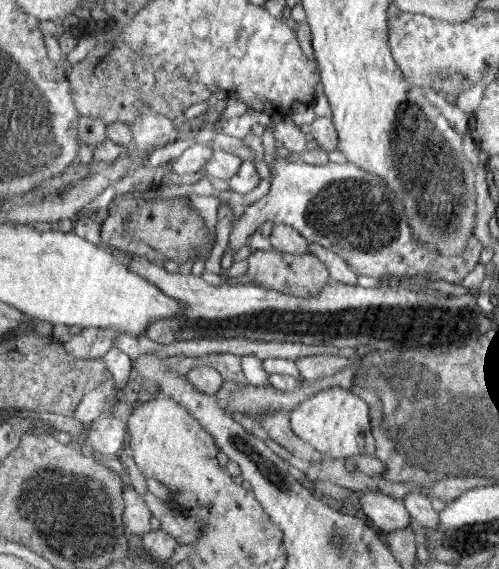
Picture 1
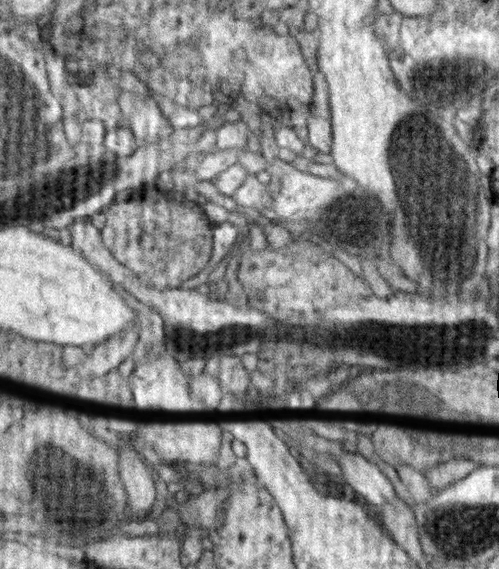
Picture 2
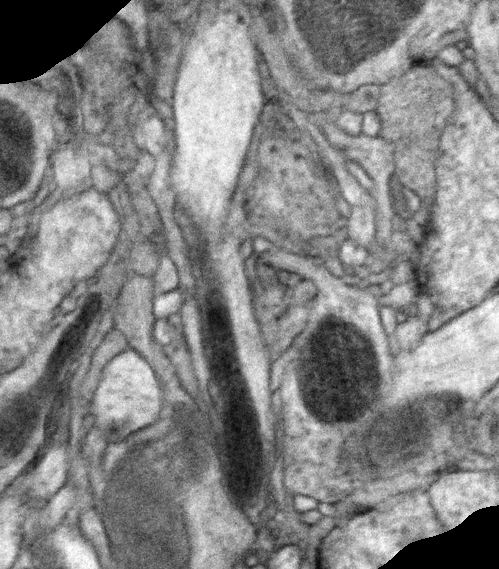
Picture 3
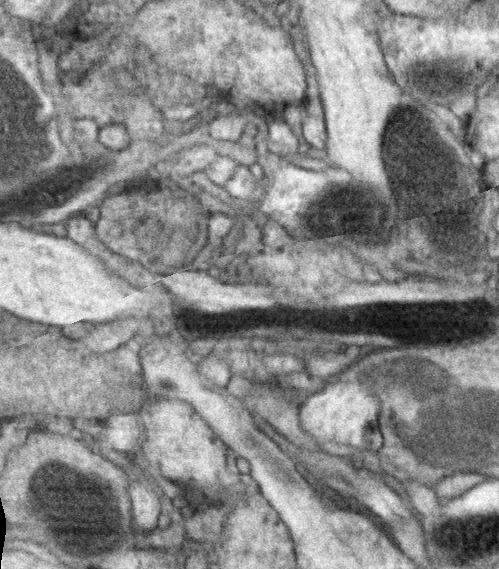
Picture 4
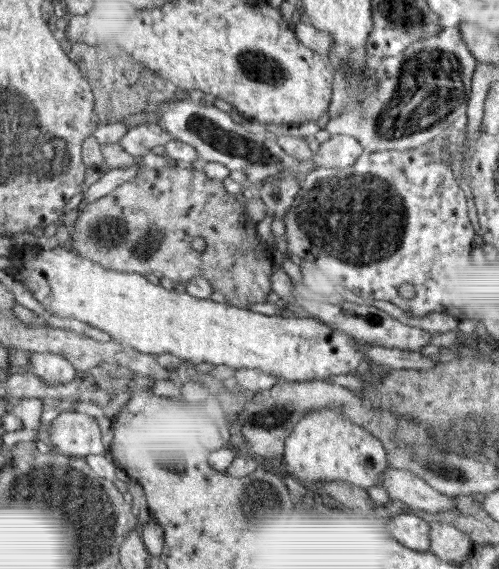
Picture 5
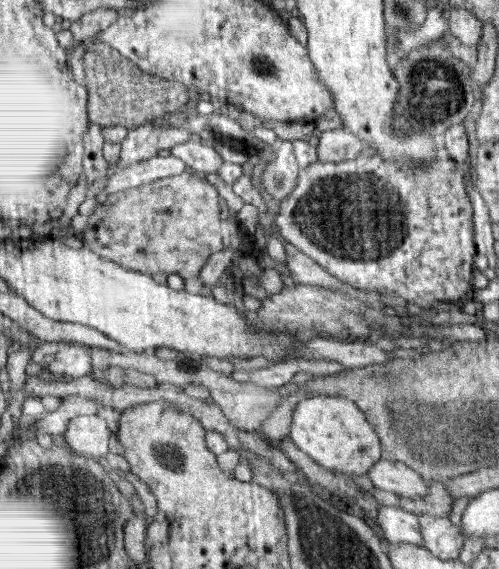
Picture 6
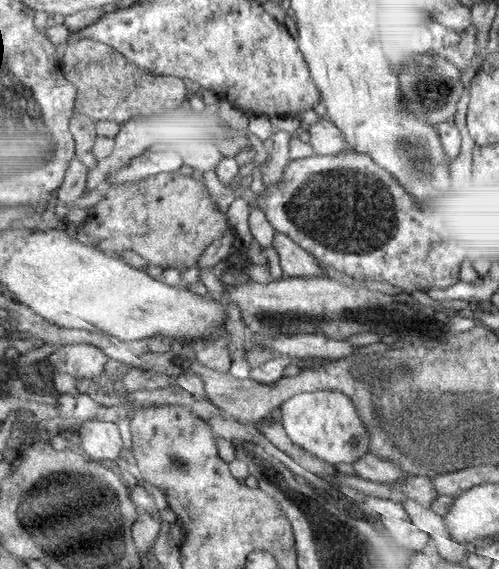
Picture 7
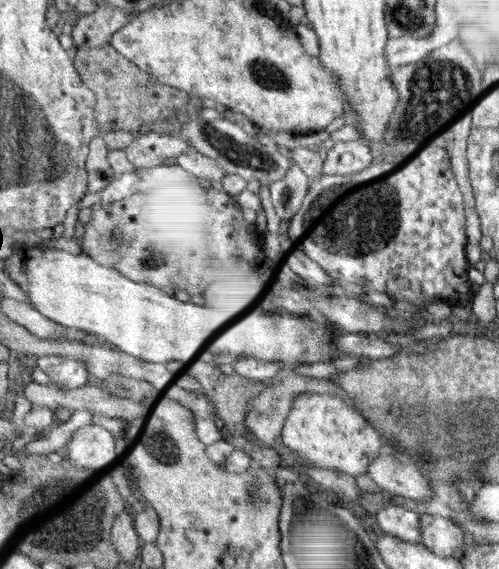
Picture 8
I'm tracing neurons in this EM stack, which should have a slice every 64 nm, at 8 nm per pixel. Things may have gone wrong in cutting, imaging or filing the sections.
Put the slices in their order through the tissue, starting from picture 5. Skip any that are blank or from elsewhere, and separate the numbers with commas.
5, 8, 6, 7, 3, 1, 4, 2

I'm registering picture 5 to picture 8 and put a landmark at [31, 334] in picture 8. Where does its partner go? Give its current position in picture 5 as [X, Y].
[27, 329]

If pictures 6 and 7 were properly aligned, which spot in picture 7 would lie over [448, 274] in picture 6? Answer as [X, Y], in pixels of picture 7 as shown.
[439, 269]

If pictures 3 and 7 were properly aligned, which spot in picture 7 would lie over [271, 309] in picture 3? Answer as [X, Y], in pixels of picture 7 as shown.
[269, 264]

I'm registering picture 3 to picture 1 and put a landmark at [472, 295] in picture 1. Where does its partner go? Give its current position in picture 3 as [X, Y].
[285, 504]

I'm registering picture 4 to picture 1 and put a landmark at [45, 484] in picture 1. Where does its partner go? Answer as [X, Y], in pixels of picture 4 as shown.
[52, 481]

